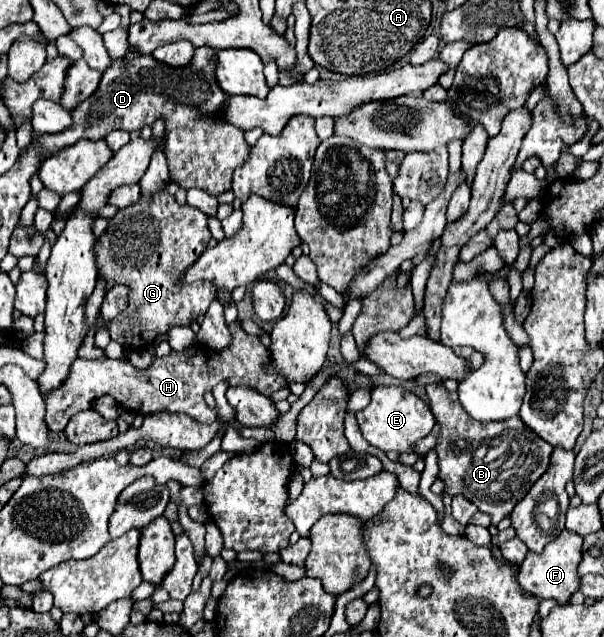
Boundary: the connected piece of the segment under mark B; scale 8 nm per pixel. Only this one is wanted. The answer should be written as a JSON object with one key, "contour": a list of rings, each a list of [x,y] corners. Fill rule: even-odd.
{"contour":[[[429,384],[427,398],[435,422],[441,426],[435,450],[439,464],[437,478],[445,482],[445,494],[465,496],[481,512],[489,514],[493,524],[499,524],[545,474],[553,446],[541,440],[529,426],[525,426],[519,416],[507,418],[503,422],[473,420],[463,410],[457,392],[449,392],[441,384]],[[453,446],[457,452],[453,452]]]}

